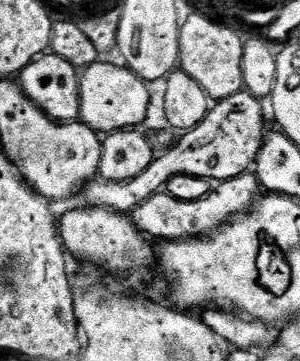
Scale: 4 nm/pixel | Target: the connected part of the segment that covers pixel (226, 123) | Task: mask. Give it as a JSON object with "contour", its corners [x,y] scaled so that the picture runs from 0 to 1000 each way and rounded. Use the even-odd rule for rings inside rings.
{"contour":[[[803,255],[753,266],[753,277],[710,291],[673,343],[610,363],[590,380],[580,410],[530,418],[500,465],[477,471],[463,488],[447,488],[447,499],[297,504],[273,529],[277,568],[353,576],[433,598],[463,568],[487,565],[500,543],[550,535],[580,488],[673,488],[717,510],[830,479],[850,463],[860,421],[880,396],[880,310],[887,321],[883,285],[840,260]]]}

